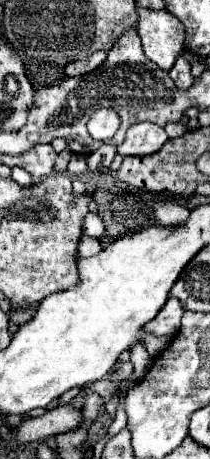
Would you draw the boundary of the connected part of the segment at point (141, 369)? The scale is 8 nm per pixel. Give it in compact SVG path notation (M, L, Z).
M136 343L136 345L132 347L132 357L130 357L130 361L132 361L132 365L134 365L134 373L132 373L132 375L134 375L134 381L128 383L126 387L134 385L136 379L140 379L142 375L146 375L146 371L148 371L150 365L152 365L152 357L150 357L150 353L146 351L144 343Z

